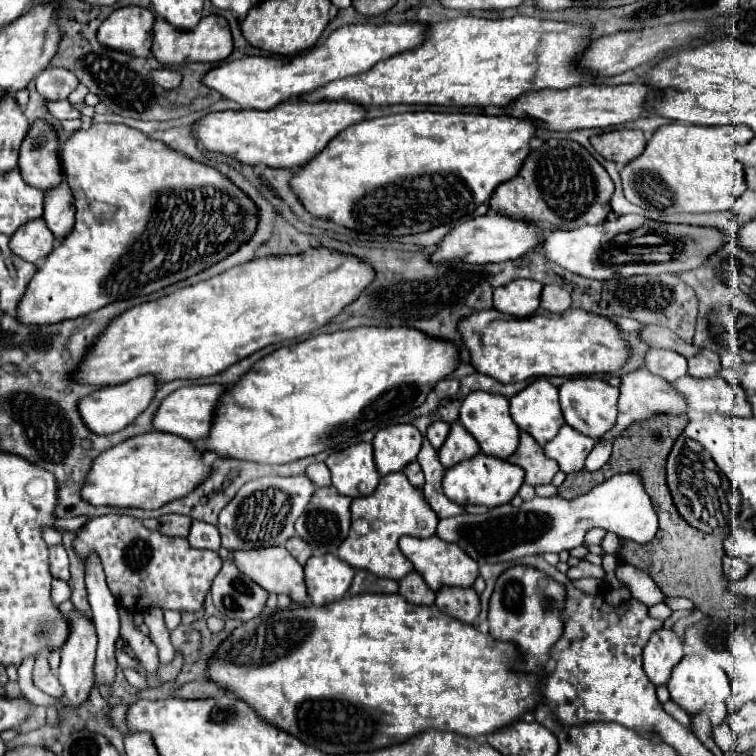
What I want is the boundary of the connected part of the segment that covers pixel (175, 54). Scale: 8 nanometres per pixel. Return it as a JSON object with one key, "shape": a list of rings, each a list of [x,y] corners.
{"shape":[[[209,14],[203,16],[195,30],[177,30],[167,20],[157,18],[153,26],[153,56],[163,64],[181,64],[181,62],[221,62],[233,52],[233,40],[229,24],[223,16]]]}

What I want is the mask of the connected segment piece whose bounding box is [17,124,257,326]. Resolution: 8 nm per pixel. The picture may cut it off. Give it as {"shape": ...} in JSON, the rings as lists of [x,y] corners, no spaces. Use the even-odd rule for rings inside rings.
{"shape":[[[91,124],[87,130],[79,128],[77,132],[73,132],[61,146],[59,150],[59,158],[61,158],[61,166],[67,178],[67,184],[71,188],[71,194],[75,198],[75,228],[71,230],[71,234],[67,238],[63,238],[53,252],[43,260],[43,264],[37,268],[35,276],[31,278],[31,282],[25,288],[25,294],[17,306],[17,320],[23,322],[25,326],[35,326],[35,324],[57,324],[63,320],[71,320],[71,318],[79,318],[85,316],[89,312],[95,312],[115,300],[129,300],[135,296],[145,296],[151,292],[157,292],[169,284],[175,284],[183,278],[189,278],[209,266],[213,266],[215,262],[227,258],[231,252],[235,252],[253,232],[257,226],[257,206],[235,186],[231,184],[225,176],[221,176],[215,168],[209,168],[205,164],[199,164],[187,156],[183,156],[181,152],[171,150],[169,146],[165,146],[163,142],[151,140],[147,138],[143,132],[129,128],[125,124]]]}

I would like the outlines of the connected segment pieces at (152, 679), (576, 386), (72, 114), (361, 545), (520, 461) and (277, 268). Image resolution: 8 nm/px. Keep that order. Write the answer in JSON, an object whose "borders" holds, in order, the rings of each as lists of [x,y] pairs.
{"borders":[[[[119,608],[119,616],[121,616],[121,634],[123,634],[123,638],[129,640],[133,652],[137,654],[137,658],[147,668],[147,684],[149,686],[159,686],[161,680],[155,676],[155,668],[159,666],[157,646],[133,626],[133,614],[131,612],[123,612]]],[[[581,376],[581,378],[571,378],[565,384],[559,386],[559,402],[561,410],[565,416],[565,422],[575,428],[577,432],[599,438],[605,432],[609,432],[615,426],[617,420],[617,396],[619,390],[605,380],[593,378],[593,376]]],[[[47,100],[45,102],[47,110],[51,116],[55,116],[57,120],[67,120],[67,118],[79,118],[79,110],[75,110],[75,106],[69,104],[69,100],[59,100],[59,102],[51,102]]],[[[393,472],[391,476],[381,478],[373,494],[352,501],[349,536],[339,546],[337,556],[353,568],[369,570],[379,578],[401,580],[403,576],[413,572],[413,564],[401,554],[397,546],[399,538],[429,538],[435,534],[435,520],[439,518],[435,516],[435,512],[431,512],[427,500],[423,500],[423,492],[411,486],[403,472]]],[[[521,432],[521,444],[517,452],[513,452],[507,460],[525,470],[525,482],[531,486],[549,484],[553,476],[559,472],[555,460],[549,460],[543,454],[543,448],[527,432]]],[[[311,248],[297,256],[251,260],[173,294],[137,304],[115,316],[77,364],[71,380],[105,386],[77,402],[79,416],[97,436],[119,432],[147,408],[157,382],[215,376],[269,344],[321,328],[367,288],[367,280],[371,280],[371,268],[359,258]]]]}

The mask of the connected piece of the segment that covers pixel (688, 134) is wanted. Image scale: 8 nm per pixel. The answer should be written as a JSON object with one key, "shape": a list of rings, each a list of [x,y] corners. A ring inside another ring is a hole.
{"shape":[[[665,124],[647,142],[641,156],[631,160],[621,170],[625,198],[641,206],[643,210],[659,210],[665,216],[679,212],[725,212],[747,190],[743,164],[737,160],[733,146],[745,144],[755,137],[746,125],[689,126],[689,124]]]}

